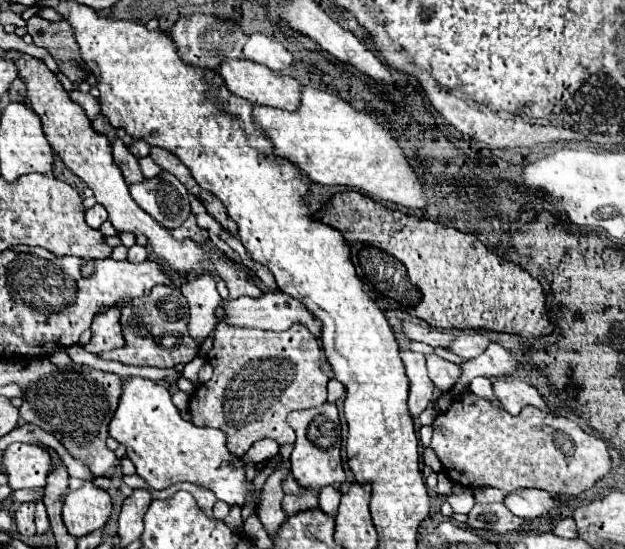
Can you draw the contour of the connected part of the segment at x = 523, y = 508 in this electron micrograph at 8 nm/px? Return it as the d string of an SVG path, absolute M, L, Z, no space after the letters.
M516 489L506 493L504 505L522 519L536 519L542 515L550 515L554 509L554 495L542 489Z

